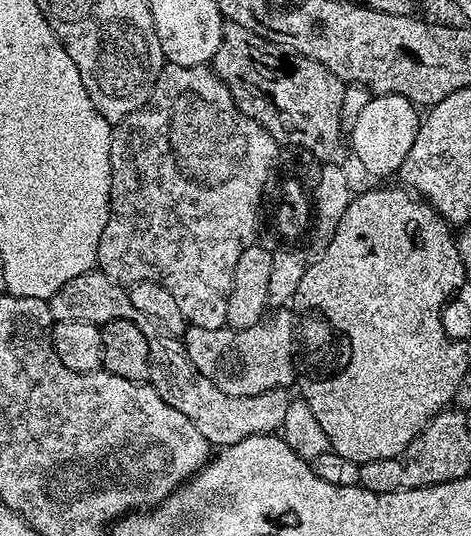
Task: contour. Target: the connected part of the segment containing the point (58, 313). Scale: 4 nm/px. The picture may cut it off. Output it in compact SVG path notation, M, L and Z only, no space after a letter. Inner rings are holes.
M100 269L88 271L79 277L71 277L71 281L67 281L67 285L63 285L63 289L55 292L47 302L49 311L58 323L87 321L100 325L122 319L139 325L143 337L147 337L147 349L149 350L148 382L157 390L159 397L163 397L163 401L167 401L167 405L171 405L171 409L179 409L179 413L183 413L183 417L187 417L187 421L191 421L191 425L195 425L195 429L199 429L199 433L203 433L205 440L214 448L224 449L243 441L247 437L272 435L280 432L283 417L287 413L287 405L291 398L288 390L268 391L251 397L231 397L227 393L223 393L223 389L215 389L215 385L211 385L211 381L207 381L207 377L203 377L203 373L199 373L199 369L195 369L195 365L191 365L191 361L185 352L184 342L180 338L165 334L160 325L148 319L145 314L139 313L139 309L135 309L135 305L131 305L128 290L122 284L112 283Z

